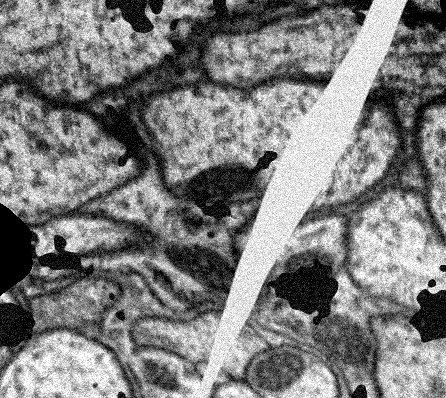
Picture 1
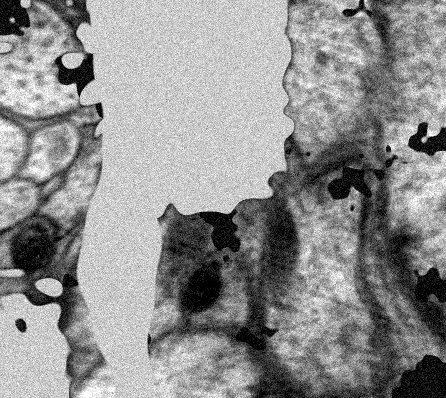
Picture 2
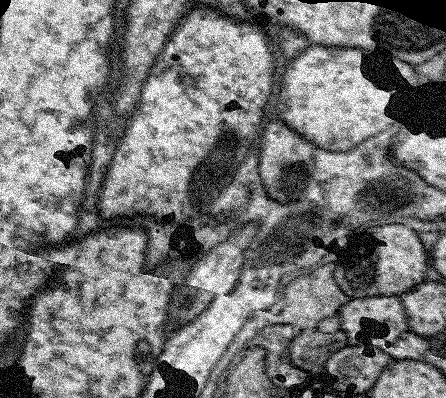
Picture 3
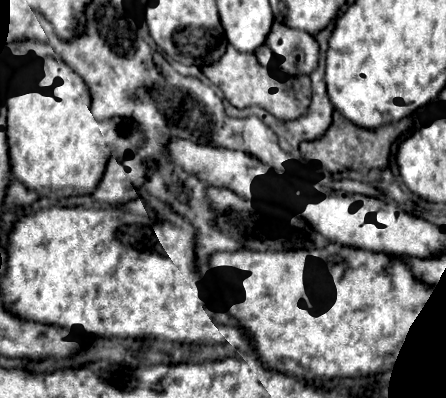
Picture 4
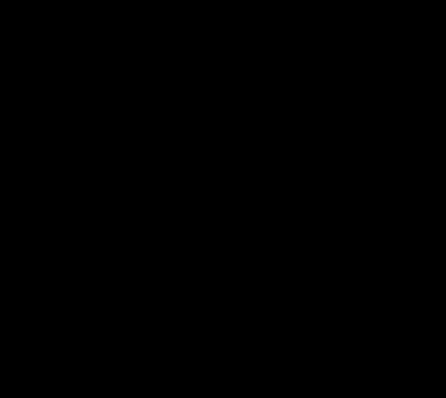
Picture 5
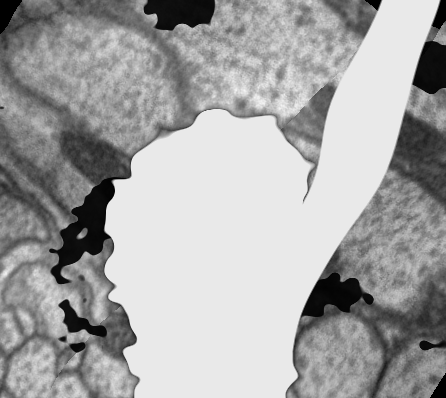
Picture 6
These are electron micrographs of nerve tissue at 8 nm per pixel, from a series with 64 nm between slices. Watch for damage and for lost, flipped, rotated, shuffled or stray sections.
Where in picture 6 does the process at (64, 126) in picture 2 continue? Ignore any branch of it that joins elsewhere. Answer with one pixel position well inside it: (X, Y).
(2, 325)

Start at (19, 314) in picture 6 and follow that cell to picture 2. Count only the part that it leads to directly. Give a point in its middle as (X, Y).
(50, 187)

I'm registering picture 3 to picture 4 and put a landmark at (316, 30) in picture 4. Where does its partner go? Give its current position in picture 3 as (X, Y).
(369, 394)

